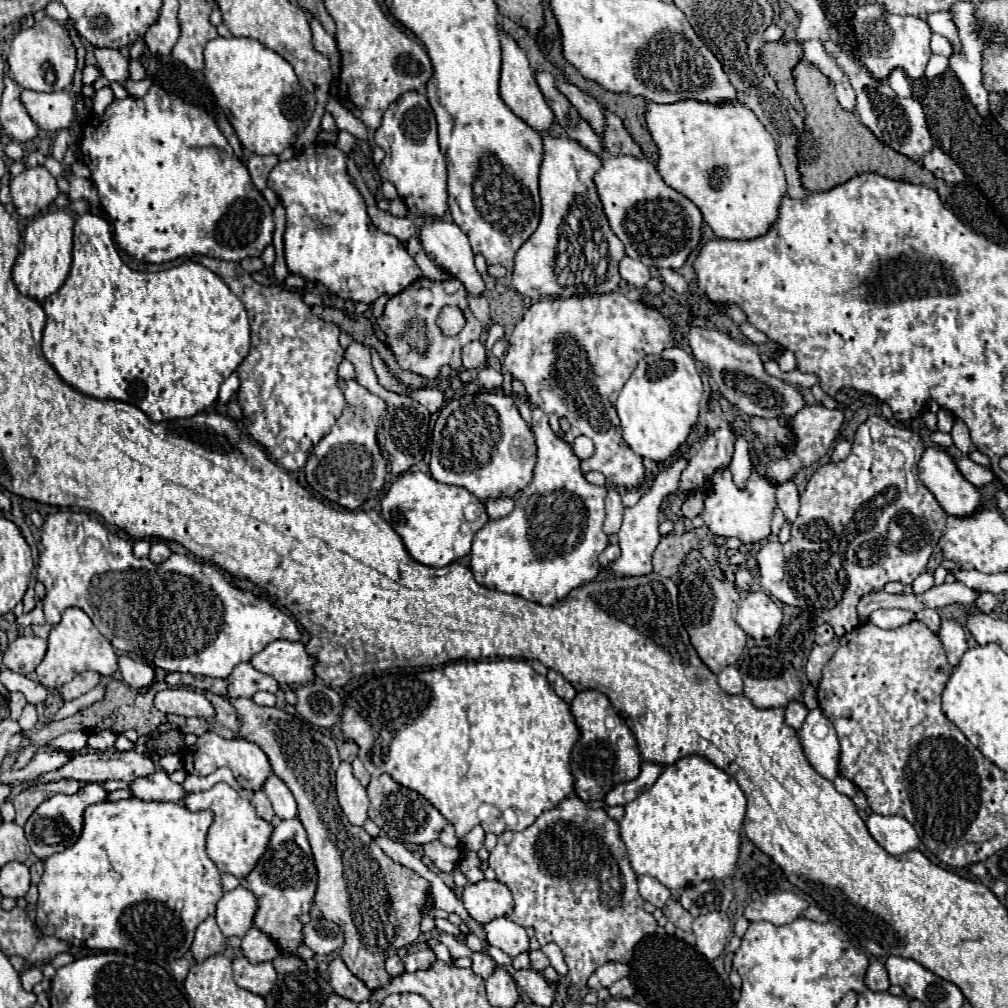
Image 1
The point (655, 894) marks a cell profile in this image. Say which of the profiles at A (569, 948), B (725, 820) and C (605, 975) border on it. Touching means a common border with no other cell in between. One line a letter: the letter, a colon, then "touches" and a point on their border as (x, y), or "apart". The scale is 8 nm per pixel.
A: touches (639, 891)
B: touches (657, 880)
C: apart

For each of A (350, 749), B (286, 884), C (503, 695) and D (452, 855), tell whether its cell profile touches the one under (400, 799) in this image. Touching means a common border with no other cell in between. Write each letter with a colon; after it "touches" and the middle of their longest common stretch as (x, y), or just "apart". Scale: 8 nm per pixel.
A: apart
B: apart
C: touches (413, 790)
D: touches (429, 841)

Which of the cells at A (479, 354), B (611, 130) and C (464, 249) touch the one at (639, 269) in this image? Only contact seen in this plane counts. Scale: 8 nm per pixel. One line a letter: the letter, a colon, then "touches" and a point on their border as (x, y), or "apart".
A: apart
B: apart
C: apart

